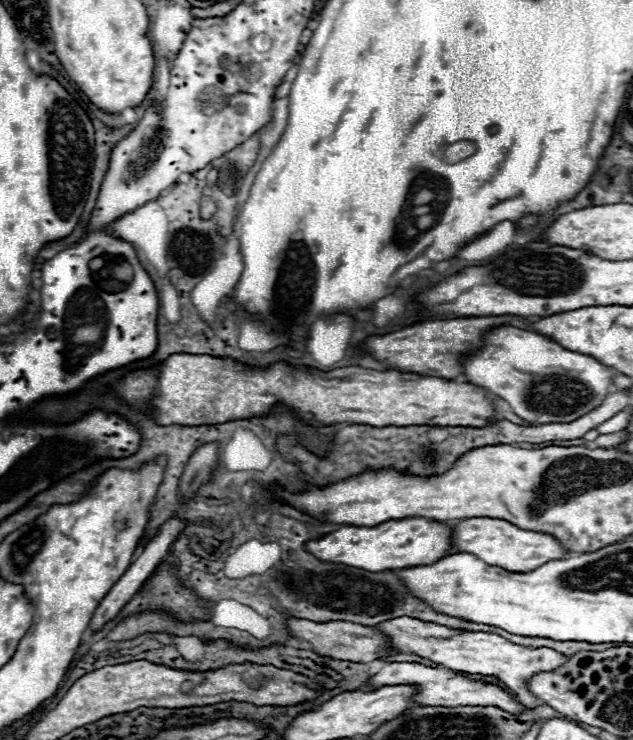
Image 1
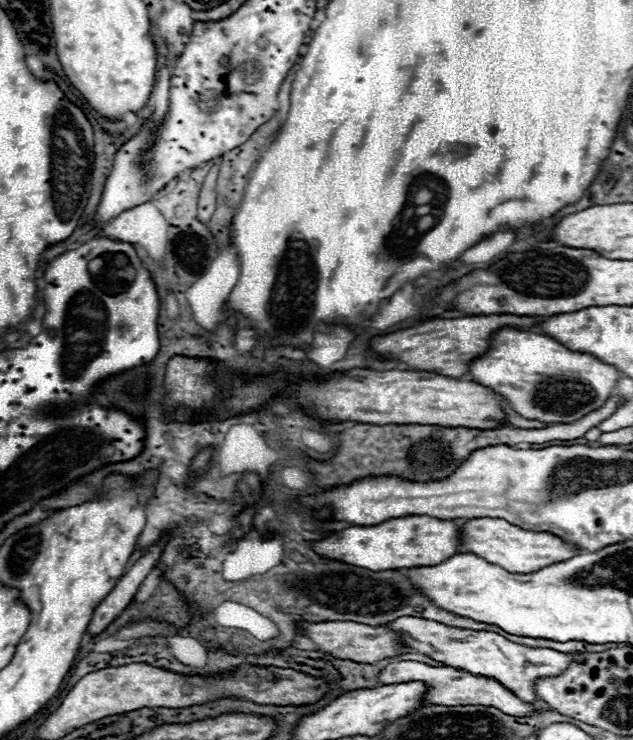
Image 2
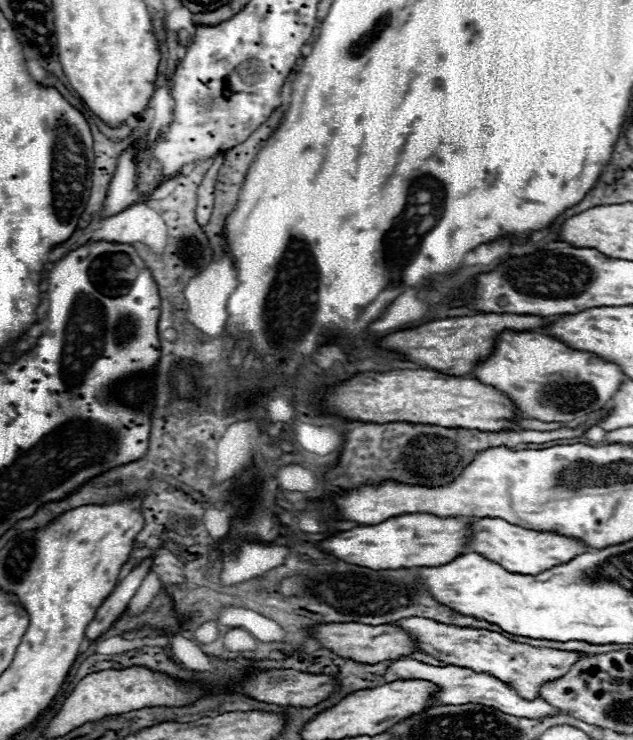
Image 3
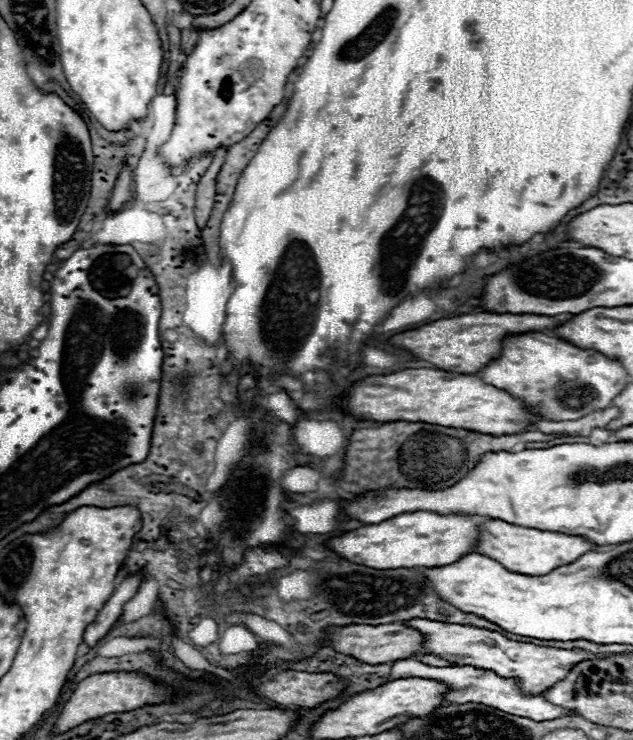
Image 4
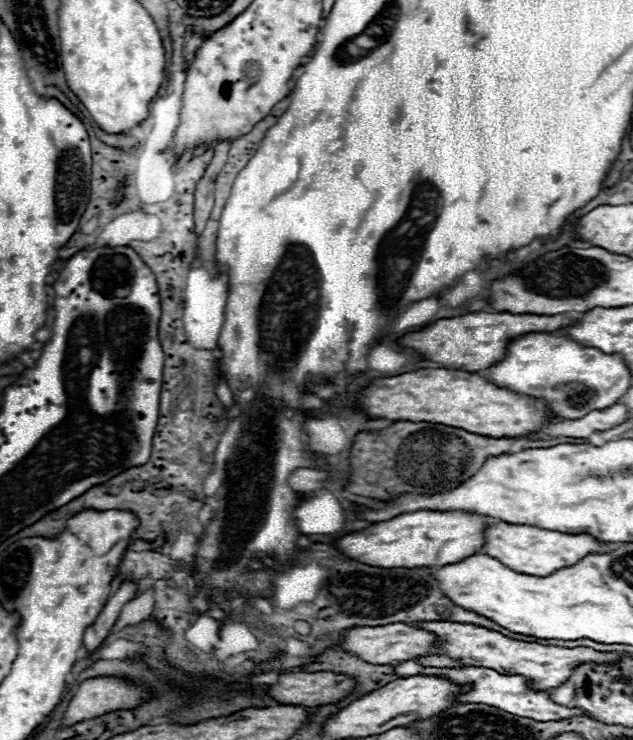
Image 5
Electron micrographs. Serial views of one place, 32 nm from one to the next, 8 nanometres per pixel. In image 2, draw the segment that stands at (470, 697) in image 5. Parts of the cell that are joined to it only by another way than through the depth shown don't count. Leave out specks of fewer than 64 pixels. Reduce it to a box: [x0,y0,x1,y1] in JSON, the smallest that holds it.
[378,662,548,716]

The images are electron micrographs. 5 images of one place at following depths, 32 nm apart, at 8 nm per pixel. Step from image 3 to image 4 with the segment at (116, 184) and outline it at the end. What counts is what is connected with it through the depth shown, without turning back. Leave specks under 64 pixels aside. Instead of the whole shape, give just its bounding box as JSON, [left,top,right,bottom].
[108,164,132,210]

